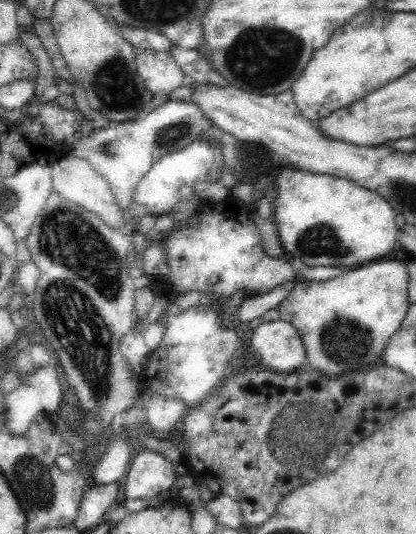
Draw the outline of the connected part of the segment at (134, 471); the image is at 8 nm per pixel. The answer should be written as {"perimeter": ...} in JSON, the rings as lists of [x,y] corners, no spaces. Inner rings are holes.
{"perimeter":[[[161,451],[136,452],[127,470],[127,500],[149,499],[167,491],[178,476],[175,464]]]}

